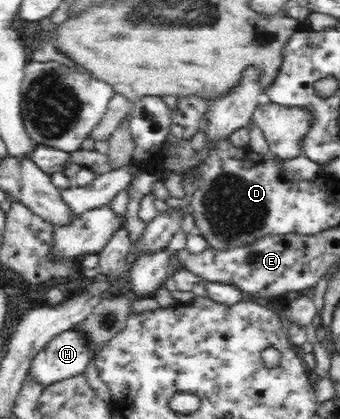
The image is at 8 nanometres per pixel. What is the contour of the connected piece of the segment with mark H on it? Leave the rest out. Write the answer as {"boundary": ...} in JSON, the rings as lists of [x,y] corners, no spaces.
{"boundary":[[[73,329],[64,331],[49,340],[34,356],[27,378],[45,387],[79,375],[94,358],[83,334]]]}

